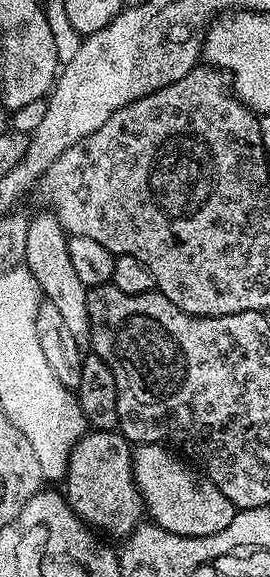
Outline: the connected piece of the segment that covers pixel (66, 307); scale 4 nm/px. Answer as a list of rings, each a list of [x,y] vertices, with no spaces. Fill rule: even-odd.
[[[44,208],[41,211],[41,214],[33,213],[28,220],[24,266],[34,276],[41,295],[47,302],[54,304],[54,309],[62,315],[76,343],[84,348],[92,340],[88,311],[89,287],[84,286],[82,280],[78,280],[77,272],[72,267],[68,248],[69,235],[64,231],[59,220],[52,215],[51,210]]]

